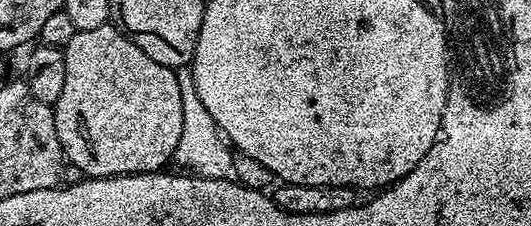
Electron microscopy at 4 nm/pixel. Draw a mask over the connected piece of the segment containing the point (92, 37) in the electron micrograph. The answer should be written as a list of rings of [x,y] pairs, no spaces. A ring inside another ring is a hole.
[[[106,23],[96,30],[75,31],[72,42],[68,42],[64,49],[64,90],[60,98],[53,105],[54,121],[56,122],[56,134],[60,138],[62,155],[70,160],[82,171],[86,178],[101,178],[104,176],[135,176],[138,172],[161,172],[167,167],[166,163],[174,160],[176,142],[180,142],[180,126],[184,126],[184,110],[180,106],[180,82],[178,73],[168,66],[160,66],[140,46],[136,46],[120,28],[115,28],[113,23]]]

